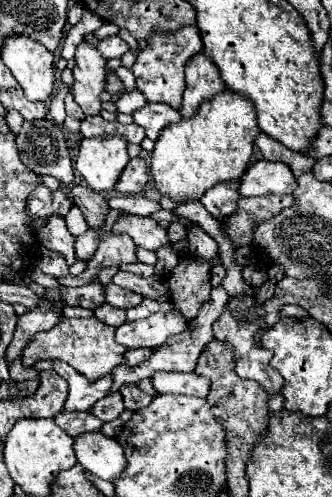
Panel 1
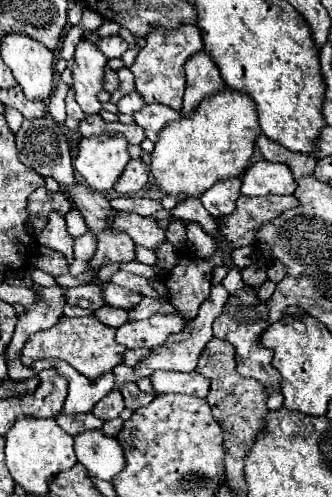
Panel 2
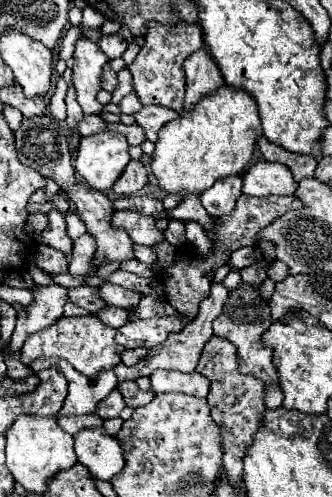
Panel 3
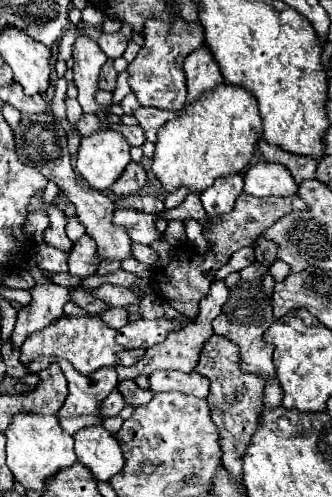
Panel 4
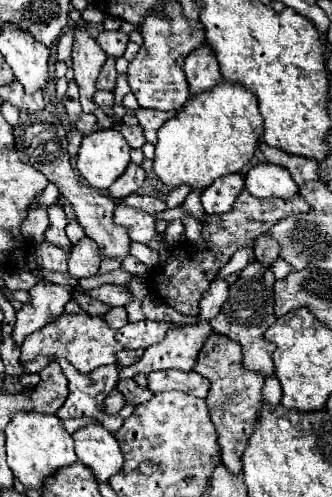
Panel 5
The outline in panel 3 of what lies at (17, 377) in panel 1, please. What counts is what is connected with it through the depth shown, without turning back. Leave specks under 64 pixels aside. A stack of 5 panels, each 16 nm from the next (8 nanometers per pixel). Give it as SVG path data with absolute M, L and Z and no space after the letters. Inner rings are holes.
M16 354L14 358L8 358L8 360L6 360L6 366L8 366L8 376L10 376L12 380L24 380L24 378L36 374L36 372L32 372L28 366L24 366L24 364L20 362L18 354Z

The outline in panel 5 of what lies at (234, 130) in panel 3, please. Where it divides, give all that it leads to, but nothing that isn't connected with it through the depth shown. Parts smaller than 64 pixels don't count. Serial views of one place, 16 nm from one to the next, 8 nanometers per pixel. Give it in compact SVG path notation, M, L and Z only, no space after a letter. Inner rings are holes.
M220 82L210 92L204 92L198 98L186 102L184 108L176 114L176 118L168 120L158 130L158 142L156 142L156 154L154 154L152 168L168 192L176 190L182 184L190 186L192 190L204 190L216 178L240 172L254 156L254 150L260 138L262 138L262 116L258 112L256 96L240 84Z

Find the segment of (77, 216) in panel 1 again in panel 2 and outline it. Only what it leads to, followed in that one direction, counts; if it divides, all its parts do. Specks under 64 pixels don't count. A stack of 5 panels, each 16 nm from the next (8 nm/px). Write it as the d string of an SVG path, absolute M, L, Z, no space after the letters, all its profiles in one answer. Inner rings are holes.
M72 208L72 210L68 212L68 216L66 216L66 224L68 224L68 232L70 232L74 238L82 236L82 234L88 230L88 226L84 224L84 218L80 216L78 208Z

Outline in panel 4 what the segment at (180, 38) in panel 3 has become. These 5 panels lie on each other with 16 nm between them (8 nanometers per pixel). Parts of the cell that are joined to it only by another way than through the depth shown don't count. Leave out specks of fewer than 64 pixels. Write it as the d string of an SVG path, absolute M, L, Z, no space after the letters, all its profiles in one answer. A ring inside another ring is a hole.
M177 5L170 6L168 10L174 14L174 22L165 23L154 18L146 21L142 34L143 38L146 38L146 46L140 48L136 60L128 66L128 72L132 90L142 106L160 106L180 112L184 108L186 98L186 78L182 64L186 56L204 46L204 30L200 28L198 22L184 24L182 18L178 16Z

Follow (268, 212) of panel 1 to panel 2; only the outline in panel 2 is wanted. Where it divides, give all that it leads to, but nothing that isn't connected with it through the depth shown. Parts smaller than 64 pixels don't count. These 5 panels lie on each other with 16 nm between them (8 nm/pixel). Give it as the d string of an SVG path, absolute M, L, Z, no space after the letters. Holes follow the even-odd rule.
M240 196L236 202L236 212L232 212L232 216L228 216L224 224L220 224L220 232L232 244L232 248L252 246L256 228L276 218L280 212L294 208L294 204L294 196Z

